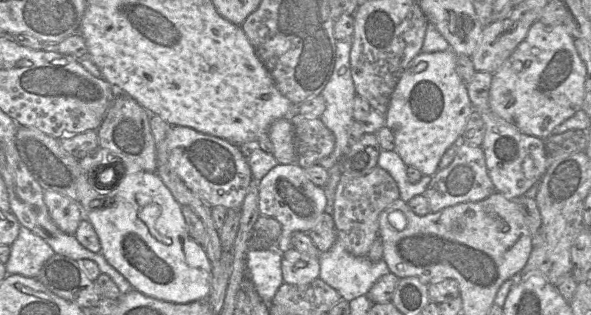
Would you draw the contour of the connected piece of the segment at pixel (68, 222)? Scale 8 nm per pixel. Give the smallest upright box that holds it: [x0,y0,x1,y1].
[44,191,85,235]

